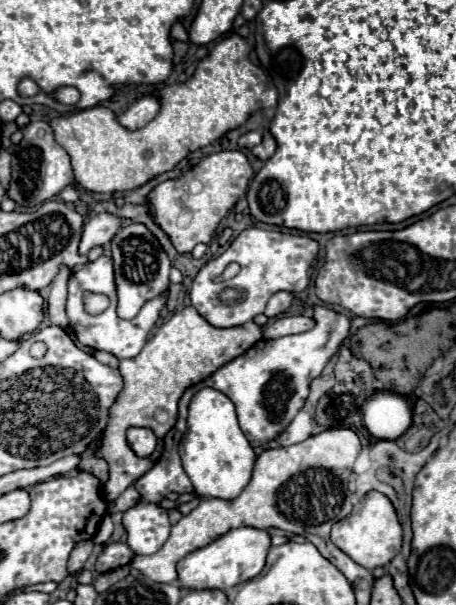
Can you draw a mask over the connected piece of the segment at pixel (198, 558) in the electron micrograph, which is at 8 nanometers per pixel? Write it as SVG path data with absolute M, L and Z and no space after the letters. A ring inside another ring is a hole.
M237 527L229 533L221 535L207 547L201 547L187 557L183 557L177 565L179 581L187 589L227 589L235 587L237 583L249 581L261 573L265 567L265 559L271 547L271 535L267 529L255 527Z

